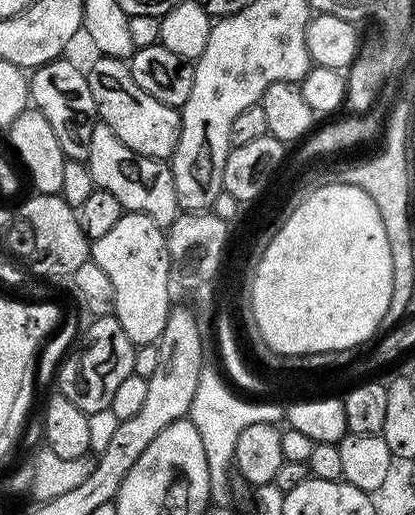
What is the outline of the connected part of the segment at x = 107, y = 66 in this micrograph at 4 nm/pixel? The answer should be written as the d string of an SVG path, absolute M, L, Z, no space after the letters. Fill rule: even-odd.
M97 55L92 65L87 65L86 75L90 82L90 94L94 94L94 106L99 123L110 126L130 150L146 158L171 161L179 142L181 109L166 106L158 98L150 98L130 74L123 59Z

